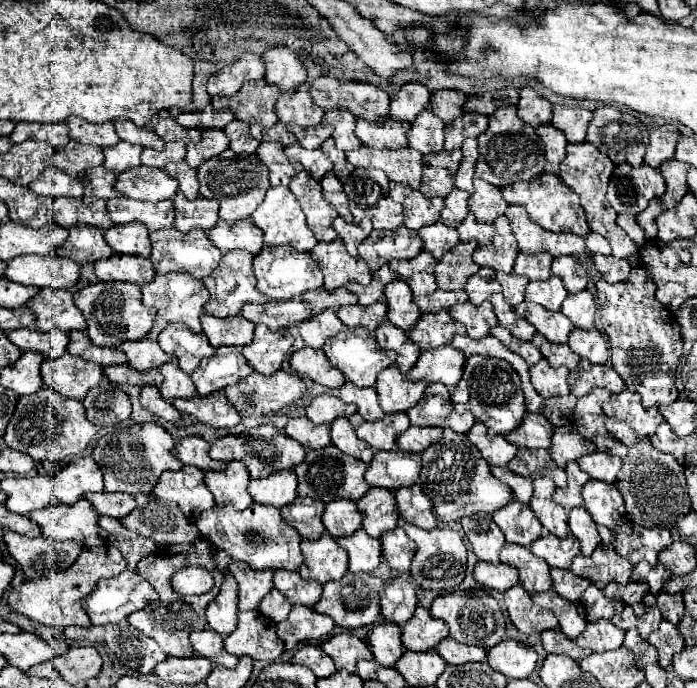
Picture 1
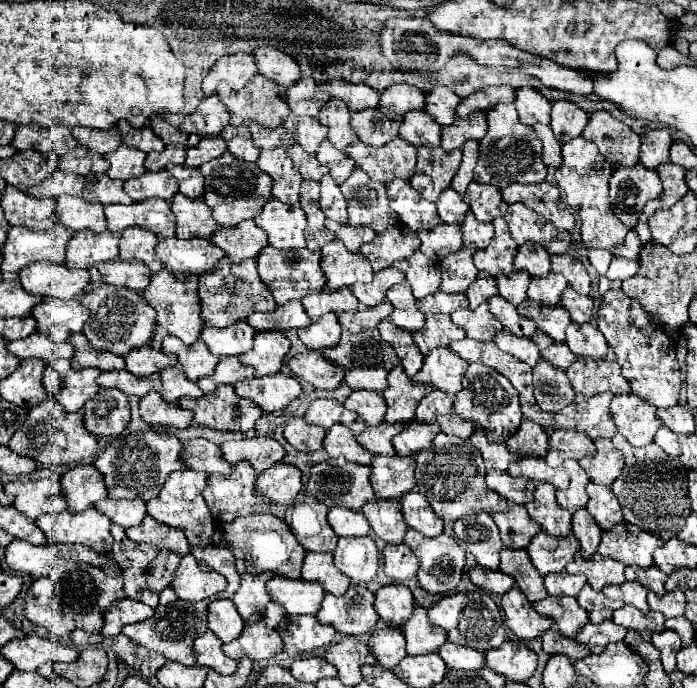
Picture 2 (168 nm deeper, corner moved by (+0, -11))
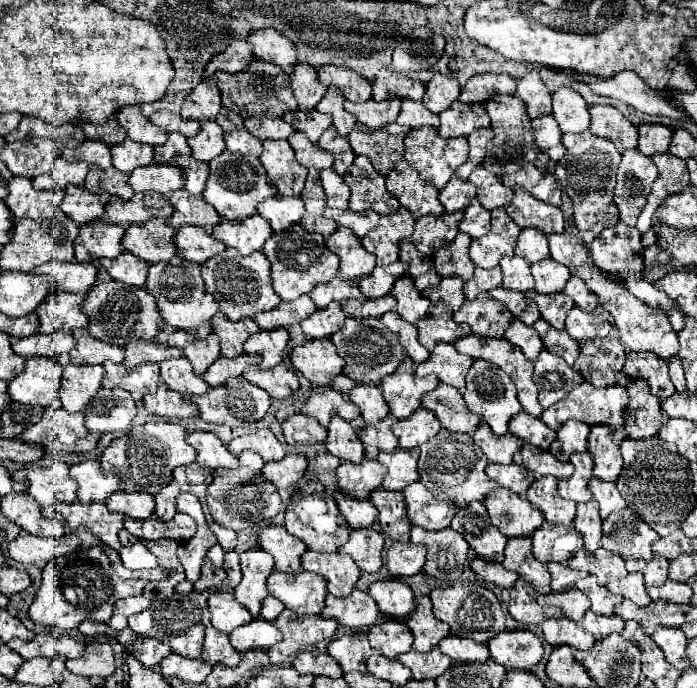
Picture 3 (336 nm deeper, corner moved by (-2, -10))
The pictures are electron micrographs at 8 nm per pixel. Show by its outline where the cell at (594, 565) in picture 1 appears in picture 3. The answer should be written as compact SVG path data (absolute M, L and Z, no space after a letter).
M602 547L589 553L584 548L568 561L572 569L586 570L588 574L596 576L598 584L607 588L611 580L620 580L628 575L625 561L614 552Z

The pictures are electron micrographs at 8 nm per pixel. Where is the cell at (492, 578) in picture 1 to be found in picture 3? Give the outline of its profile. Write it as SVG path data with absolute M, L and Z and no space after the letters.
M474 558L470 562L470 568L484 580L484 582L492 582L500 588L510 588L514 586L514 582L520 578L516 572L512 570L506 570L502 564L496 564L496 562L488 562L488 560L482 560L482 558Z

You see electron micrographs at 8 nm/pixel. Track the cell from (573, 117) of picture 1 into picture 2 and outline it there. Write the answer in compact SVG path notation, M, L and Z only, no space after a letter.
M562 99L552 105L552 123L550 125L560 143L580 137L586 123L588 123L588 115L580 111L574 103Z

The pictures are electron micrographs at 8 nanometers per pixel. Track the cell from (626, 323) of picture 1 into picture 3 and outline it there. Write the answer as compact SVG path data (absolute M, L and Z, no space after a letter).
M628 352L623 372L634 378L648 380L650 392L654 396L658 396L660 400L664 400L676 392L670 376L668 376L668 364L652 352Z

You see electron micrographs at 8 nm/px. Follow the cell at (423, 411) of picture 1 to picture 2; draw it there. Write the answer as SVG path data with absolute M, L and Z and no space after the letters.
M438 389L426 393L426 397L418 403L414 419L418 423L438 423L444 433L456 435L460 439L468 439L476 429L476 423L464 421L452 411L452 397Z

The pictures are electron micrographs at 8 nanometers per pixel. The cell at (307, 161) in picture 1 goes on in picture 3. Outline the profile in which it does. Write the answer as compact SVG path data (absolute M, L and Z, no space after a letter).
M294 132L292 138L288 138L288 142L290 142L290 146L294 148L296 160L298 160L302 166L306 166L306 168L316 168L316 170L332 168L332 164L334 164L332 154L328 154L326 150L322 150L318 144L308 142L308 136L306 136L306 134Z

